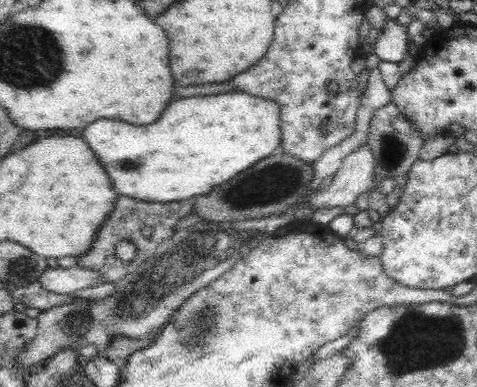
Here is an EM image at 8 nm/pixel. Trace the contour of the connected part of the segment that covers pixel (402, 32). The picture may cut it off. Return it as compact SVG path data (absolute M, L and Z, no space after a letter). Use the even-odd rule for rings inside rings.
M387 18L372 48L380 60L401 64L408 57L408 42L407 27Z

